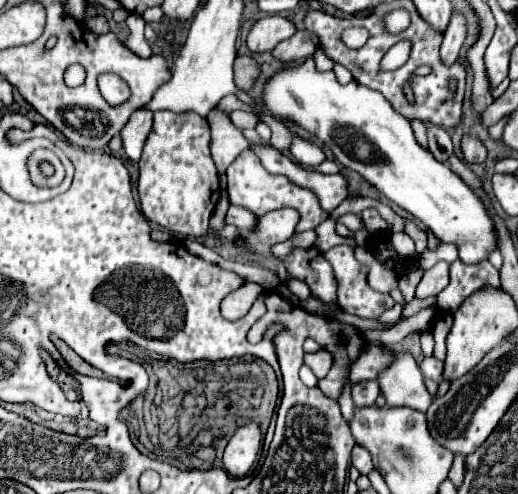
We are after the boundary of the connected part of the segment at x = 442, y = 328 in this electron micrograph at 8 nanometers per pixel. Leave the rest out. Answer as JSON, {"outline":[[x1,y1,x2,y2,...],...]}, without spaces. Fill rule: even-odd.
{"outline":[[439,311,433,325,431,325,431,333,433,333,433,339,435,339,435,351,433,351,433,357,445,361,445,355,447,355,447,349,445,349,445,339,449,335,449,329,451,329,451,323,453,323,453,317,449,311]]}

